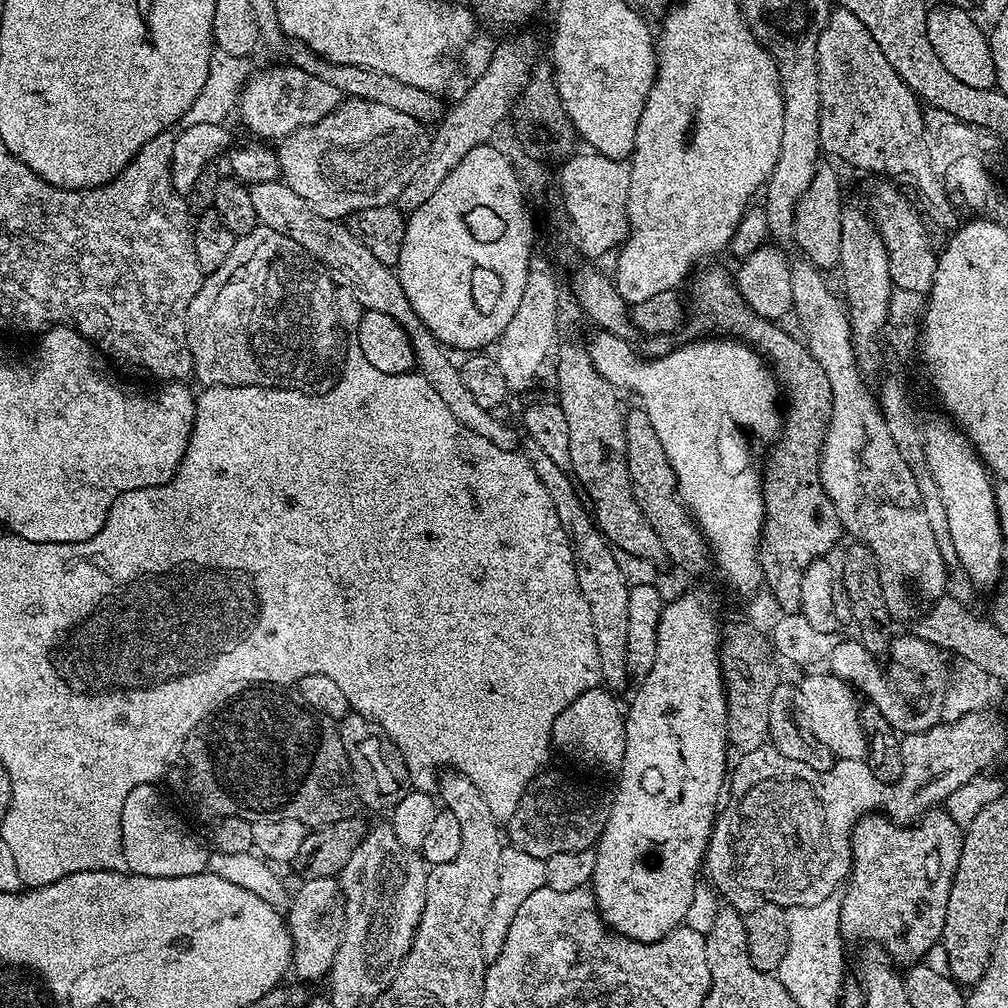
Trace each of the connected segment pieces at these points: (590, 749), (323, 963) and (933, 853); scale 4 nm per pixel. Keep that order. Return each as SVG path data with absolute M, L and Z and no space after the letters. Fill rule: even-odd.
M597 686L574 698L574 702L570 702L570 706L554 718L552 742L555 751L588 768L602 767L617 771L626 752L625 715L613 696L609 689Z
M327 876L304 880L296 893L291 893L287 905L286 923L292 939L291 971L296 972L295 979L300 982L318 980L327 977L332 971L334 954L344 937L346 910L344 909L344 891L340 888L339 879ZM292 900L292 905L291 904Z
M929 810L913 824L897 824L895 820L890 820L883 814L863 816L852 827L852 871L846 881L846 887L840 896L840 935L848 942L852 942L852 940L872 940L868 942L883 949L897 965L904 964L903 966L908 966L913 962L919 961L921 958L927 957L929 950L935 944L941 943L944 934L946 906L950 898L952 879L956 876L956 867L960 861L960 851L963 845L964 837L961 825L954 822L954 818L950 816L947 810Z

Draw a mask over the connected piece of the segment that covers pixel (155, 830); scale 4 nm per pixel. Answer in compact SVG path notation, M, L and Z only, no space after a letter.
M139 784L122 802L122 850L124 868L150 878L182 878L208 871L209 845L200 836L188 832L184 820L164 801L156 784Z

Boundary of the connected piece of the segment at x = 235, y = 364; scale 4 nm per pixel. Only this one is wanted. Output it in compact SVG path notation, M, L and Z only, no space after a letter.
M263 226L250 230L250 234L237 239L234 250L230 250L230 258L226 258L226 262L222 262L222 266L218 266L218 270L205 275L204 283L201 284L198 294L194 294L194 298L188 307L188 345L192 355L192 371L195 379L200 379L201 385L204 386L214 384L280 386L288 378L304 377L306 373L319 371L319 368L323 367L323 364L327 364L327 361L335 355L335 351L339 347L339 344L336 344L335 315L332 313L332 299L336 297L337 289L338 285L332 279L332 273L284 232L270 230Z

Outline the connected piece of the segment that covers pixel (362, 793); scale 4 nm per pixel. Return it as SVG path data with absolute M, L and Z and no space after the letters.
M349 711L339 721L338 727L342 746L346 746L346 758L352 767L352 783L356 785L359 803L364 803L368 808L392 809L410 791L406 762L398 746L394 746L394 742L388 737L386 730L378 726L378 722L354 711Z

